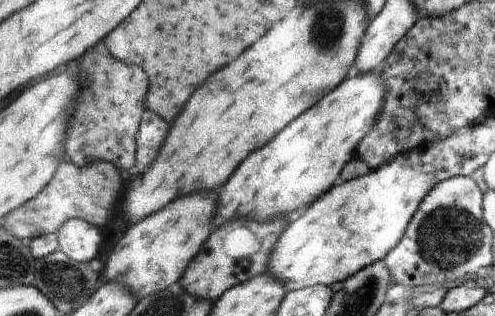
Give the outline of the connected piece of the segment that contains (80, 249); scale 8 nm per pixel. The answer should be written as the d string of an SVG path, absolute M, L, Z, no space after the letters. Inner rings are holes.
M71 218L71 222L67 222L63 230L57 232L57 236L59 251L77 263L95 258L103 240L99 230L81 218Z

